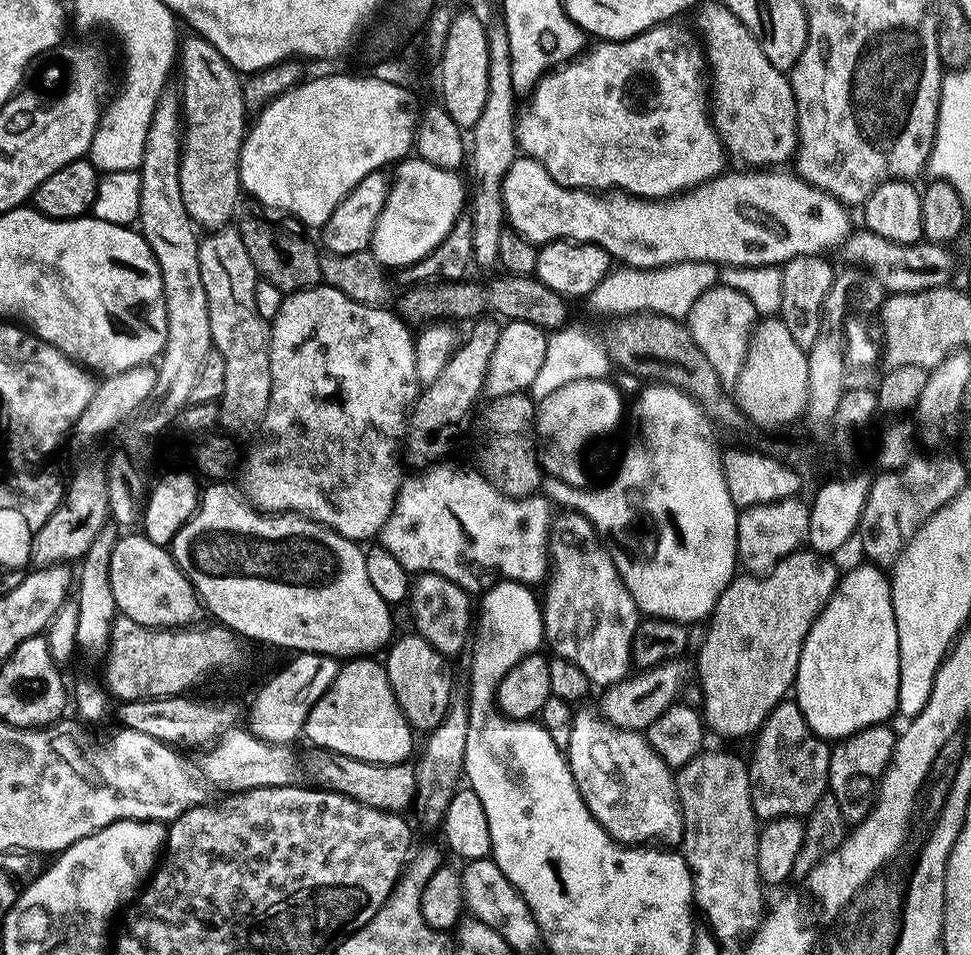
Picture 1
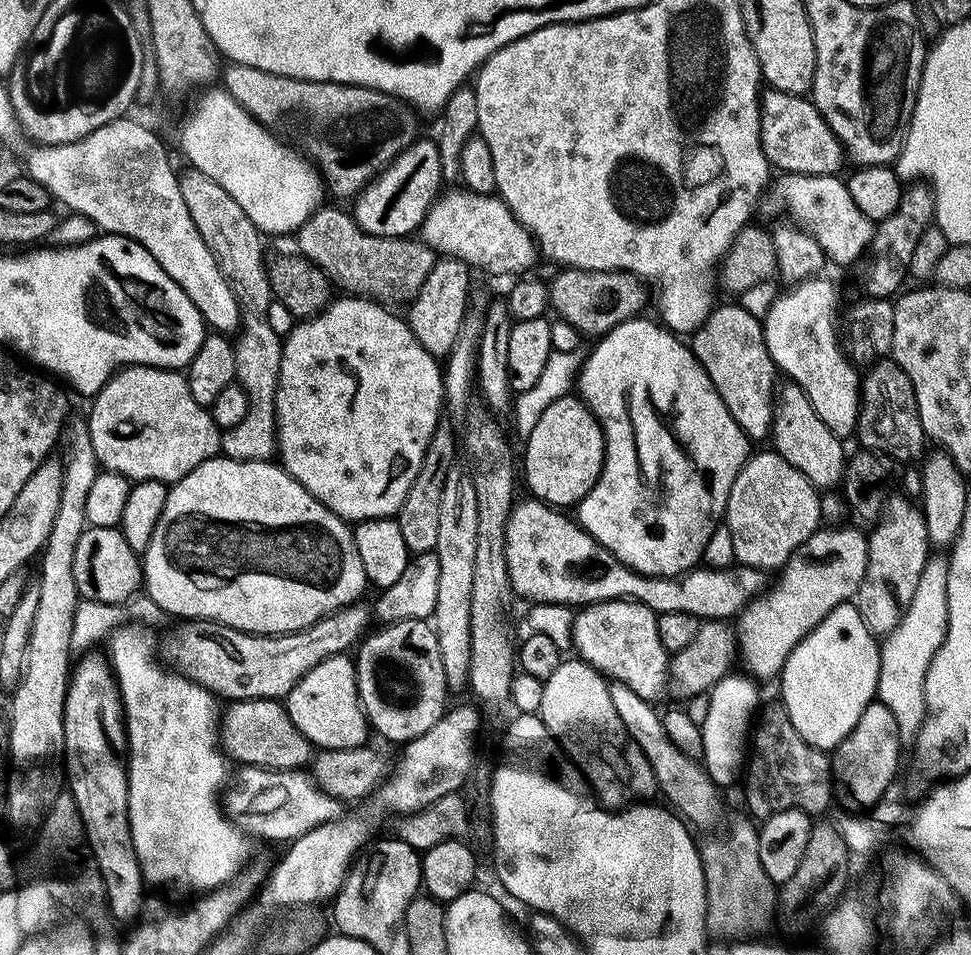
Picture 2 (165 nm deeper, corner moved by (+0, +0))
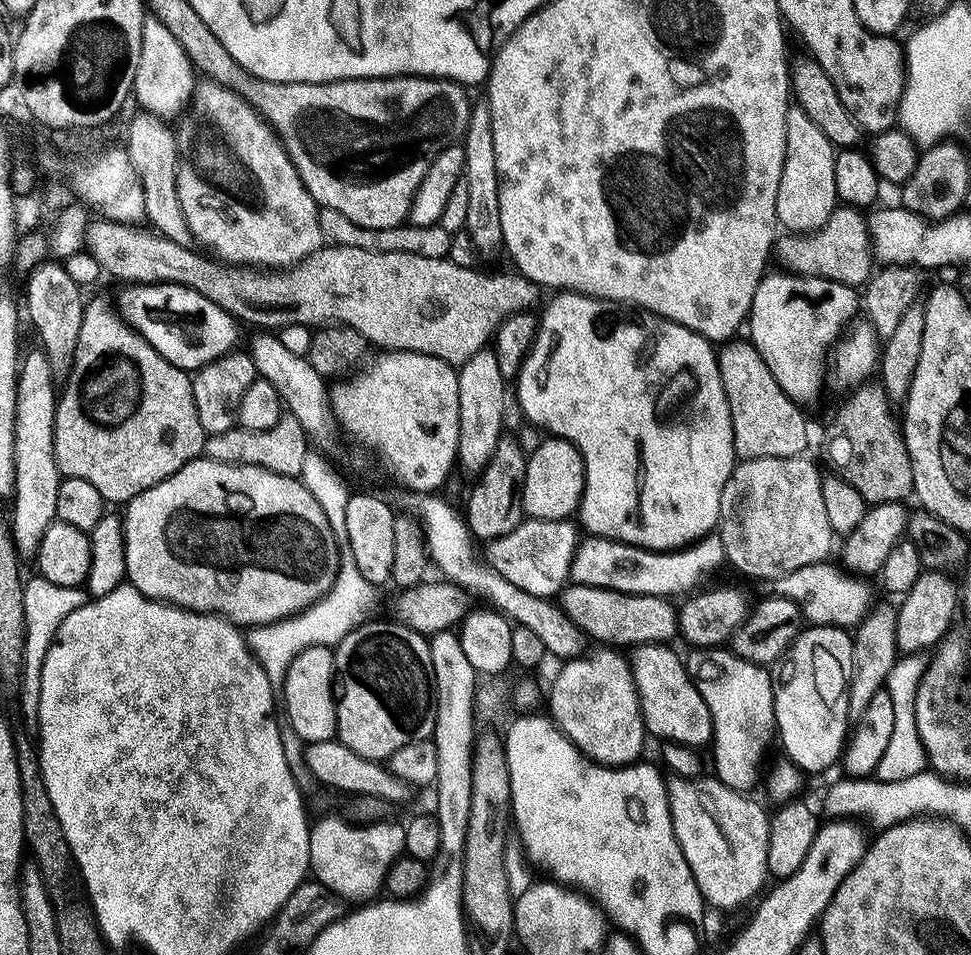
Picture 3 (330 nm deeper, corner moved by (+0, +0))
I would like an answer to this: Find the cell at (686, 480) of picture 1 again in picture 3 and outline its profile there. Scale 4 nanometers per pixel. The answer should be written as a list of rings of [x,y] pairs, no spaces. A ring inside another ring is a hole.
[[[563,290],[557,291],[556,296],[548,305],[543,305],[544,313],[541,311],[538,316],[538,327],[536,329],[536,337],[532,343],[532,349],[529,350],[528,356],[522,362],[520,372],[516,375],[514,387],[516,387],[516,400],[520,403],[520,408],[524,411],[524,416],[529,425],[543,430],[545,433],[551,434],[553,437],[561,440],[569,440],[575,448],[582,454],[584,459],[584,499],[581,500],[578,509],[578,524],[581,529],[584,528],[588,536],[602,536],[606,539],[617,540],[620,543],[633,544],[635,547],[648,548],[654,552],[671,552],[673,549],[683,549],[688,545],[692,545],[697,540],[703,539],[704,536],[709,535],[720,523],[720,503],[722,502],[722,490],[726,486],[726,482],[730,478],[733,468],[738,463],[738,457],[734,450],[734,430],[732,429],[732,419],[730,418],[730,406],[726,402],[726,394],[722,386],[722,378],[720,377],[720,367],[716,361],[718,352],[714,347],[713,341],[707,340],[702,334],[691,332],[686,326],[678,326],[674,322],[663,318],[648,318],[645,324],[639,324],[636,320],[624,320],[621,324],[616,324],[611,328],[608,325],[608,320],[604,317],[604,308],[606,308],[605,301],[596,300],[593,296],[583,296],[580,292],[566,292]]]

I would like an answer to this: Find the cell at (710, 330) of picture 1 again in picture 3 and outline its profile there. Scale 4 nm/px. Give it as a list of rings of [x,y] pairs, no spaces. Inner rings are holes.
[[[733,338],[719,349],[716,361],[720,367],[722,386],[726,394],[726,402],[730,406],[730,418],[734,430],[734,450],[740,460],[754,458],[790,458],[801,455],[808,444],[808,424],[804,421],[805,409],[793,402],[778,386],[774,374],[770,374],[770,366],[762,362],[762,354],[747,339]]]

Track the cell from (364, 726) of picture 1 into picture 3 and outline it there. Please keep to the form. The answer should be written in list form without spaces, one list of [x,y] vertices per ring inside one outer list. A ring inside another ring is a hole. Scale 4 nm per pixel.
[[[329,645],[310,646],[302,650],[290,662],[290,670],[286,670],[282,691],[284,691],[284,700],[282,696],[282,712],[288,715],[288,724],[301,736],[301,741],[313,744],[323,740],[331,740],[336,735],[336,701],[334,699],[334,677],[336,675],[336,657],[333,649]]]

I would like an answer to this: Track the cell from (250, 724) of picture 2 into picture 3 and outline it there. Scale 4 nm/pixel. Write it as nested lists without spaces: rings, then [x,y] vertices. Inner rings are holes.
[[[333,738],[314,742],[313,744],[305,743],[304,747],[304,764],[308,767],[308,772],[320,784],[325,784],[328,788],[337,788],[340,792],[349,792],[355,798],[371,798],[382,800],[387,805],[404,804],[411,798],[414,793],[413,785],[402,782],[389,769],[378,760],[367,760],[358,754],[354,754],[345,744]]]

